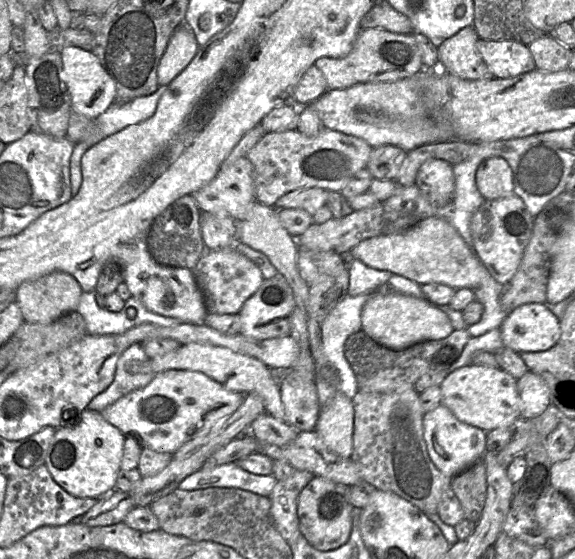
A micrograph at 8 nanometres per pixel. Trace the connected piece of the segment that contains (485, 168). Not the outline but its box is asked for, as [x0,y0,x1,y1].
[475,157,513,200]

